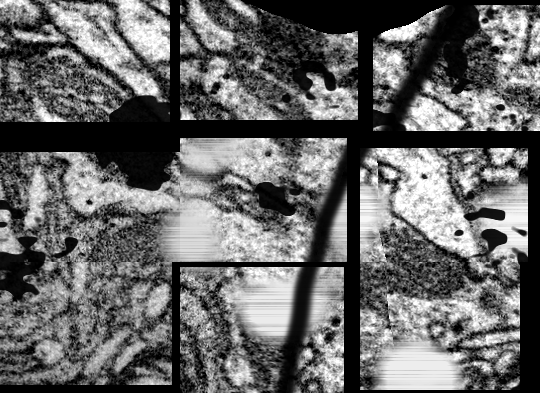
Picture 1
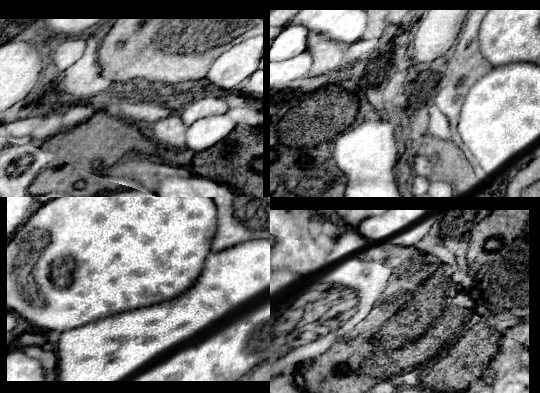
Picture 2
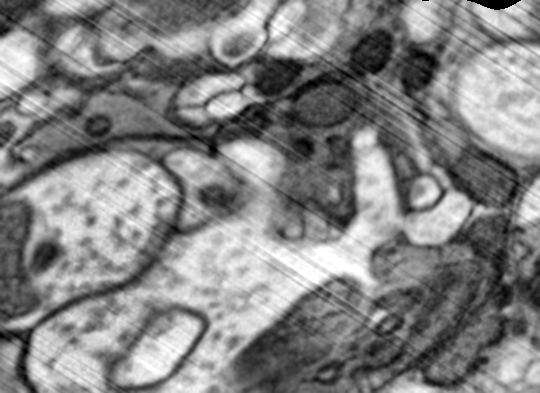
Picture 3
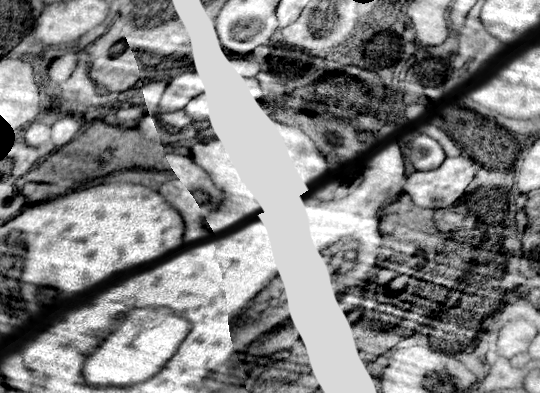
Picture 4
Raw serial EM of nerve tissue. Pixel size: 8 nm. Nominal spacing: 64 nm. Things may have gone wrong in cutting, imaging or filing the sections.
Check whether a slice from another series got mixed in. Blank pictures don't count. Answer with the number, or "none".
1

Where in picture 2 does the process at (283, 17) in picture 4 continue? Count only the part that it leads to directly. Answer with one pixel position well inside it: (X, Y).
(294, 37)

